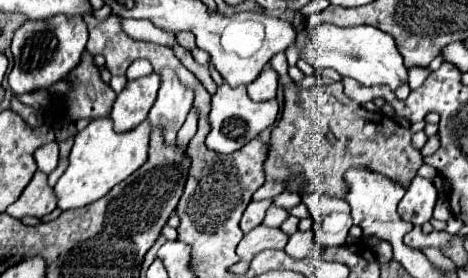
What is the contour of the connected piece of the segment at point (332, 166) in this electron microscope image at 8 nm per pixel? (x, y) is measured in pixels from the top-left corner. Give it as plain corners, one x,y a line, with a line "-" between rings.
289,80
283,92
283,118
271,132
269,154
263,166
267,180
281,182
285,190
301,196
323,192
335,198
343,198
349,190
345,182
345,170
349,168
367,168
387,176
403,188
411,184
423,164
423,156
413,148
407,128
399,126
393,118
385,120
385,124
373,122
375,116
369,110
345,98
341,82
301,89
297,82

